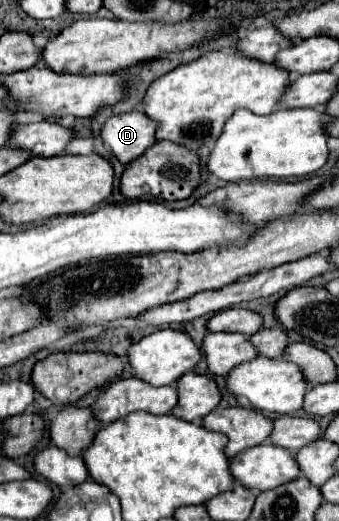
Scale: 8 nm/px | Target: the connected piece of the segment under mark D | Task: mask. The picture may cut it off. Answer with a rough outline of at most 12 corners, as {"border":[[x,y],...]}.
{"border":[[139,111],[101,127],[109,151],[127,165],[155,143],[155,121]]}

